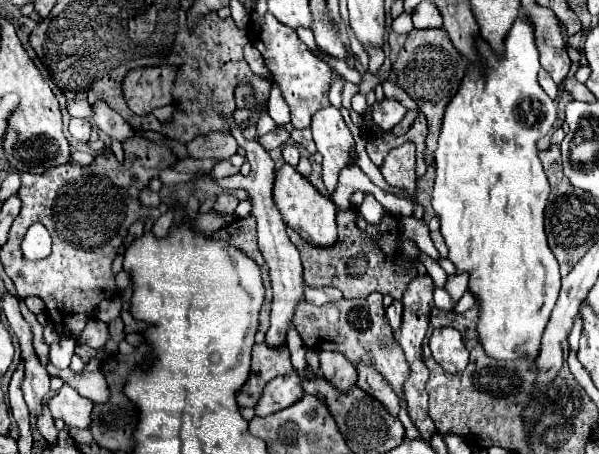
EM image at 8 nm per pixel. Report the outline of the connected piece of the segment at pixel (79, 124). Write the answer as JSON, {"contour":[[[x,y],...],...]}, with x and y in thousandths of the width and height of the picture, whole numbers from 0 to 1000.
{"contour":[[[119,262],[119,271],[115,271],[115,293],[119,293],[129,311],[145,315],[145,311],[149,311],[149,297],[152,297],[152,275],[149,275],[149,267],[142,267],[142,262]]]}

